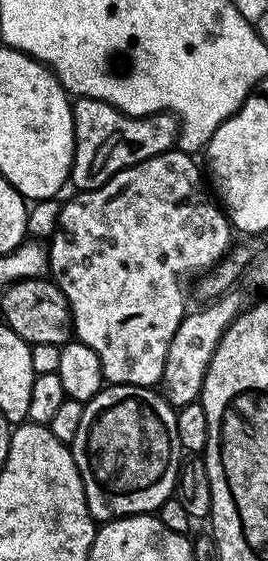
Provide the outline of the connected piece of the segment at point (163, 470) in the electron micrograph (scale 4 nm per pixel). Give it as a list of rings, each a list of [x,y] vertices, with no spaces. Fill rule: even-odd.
[[[109,384],[108,386],[102,387],[101,392],[95,394],[95,398],[84,401],[84,406],[83,418],[79,422],[79,430],[75,434],[71,447],[73,457],[77,463],[77,469],[81,475],[81,481],[83,482],[83,490],[87,498],[89,513],[92,514],[94,521],[108,522],[118,520],[121,516],[144,516],[146,514],[156,513],[163,506],[163,502],[174,495],[177,486],[179,466],[183,459],[183,449],[179,442],[179,430],[177,429],[177,413],[173,405],[168,404],[164,395],[153,388],[131,386],[130,384]]]

